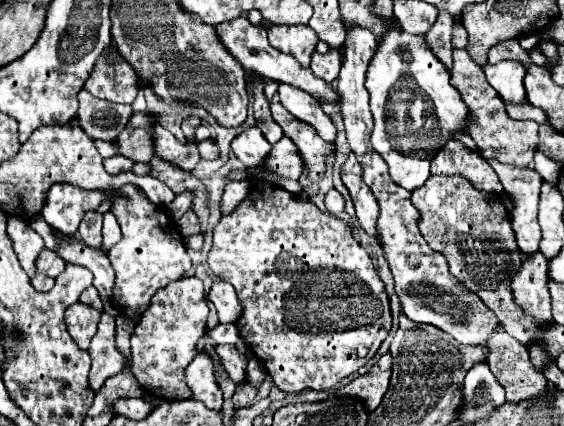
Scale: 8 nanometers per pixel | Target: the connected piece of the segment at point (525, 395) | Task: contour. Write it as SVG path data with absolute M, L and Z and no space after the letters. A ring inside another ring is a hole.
M496 330L488 338L486 346L490 350L488 366L504 386L508 402L522 402L544 392L548 382L540 376L540 372L536 372L536 368L532 368L528 350L518 340L512 340L506 332Z

